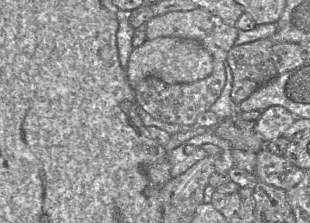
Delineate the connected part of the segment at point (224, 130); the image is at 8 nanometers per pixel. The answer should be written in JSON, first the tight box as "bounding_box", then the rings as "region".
{"bounding_box":[213,112,265,153],"region":[[[238,112],[221,119],[213,131],[238,150],[258,153],[265,147],[265,142],[256,129],[256,122],[243,120]]]}

